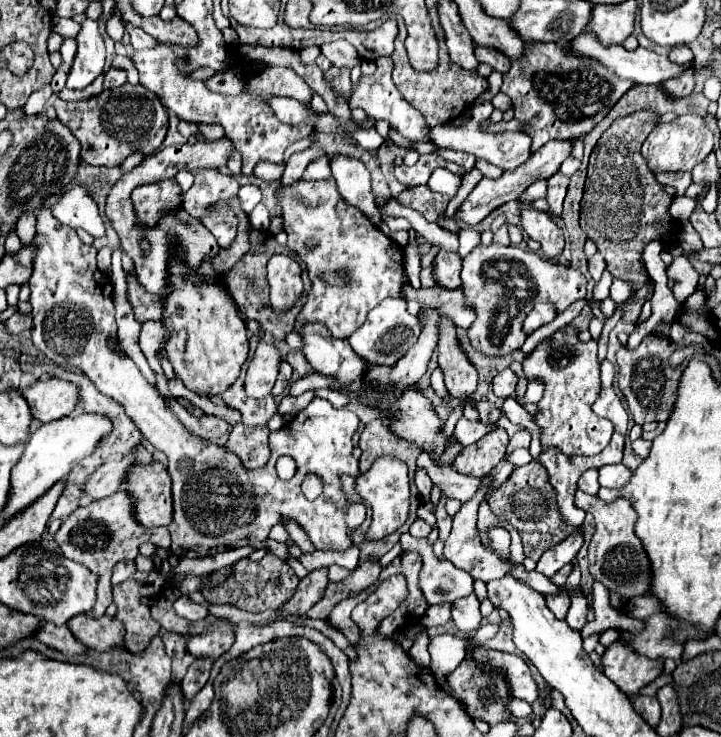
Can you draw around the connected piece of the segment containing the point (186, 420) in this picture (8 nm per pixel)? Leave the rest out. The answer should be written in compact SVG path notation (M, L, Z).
M161 394L161 398L165 400L165 404L169 406L169 410L175 414L175 418L187 428L189 434L197 436L197 438L205 438L205 440L215 440L225 436L225 432L229 432L229 422L225 422L223 418L217 416L203 416L203 418L195 418L193 414L189 414L175 396L169 394Z

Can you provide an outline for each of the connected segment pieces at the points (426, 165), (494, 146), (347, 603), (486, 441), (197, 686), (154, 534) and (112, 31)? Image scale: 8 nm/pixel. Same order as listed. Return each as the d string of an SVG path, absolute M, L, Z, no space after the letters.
M427 154L427 156L421 156L414 166L409 167L405 164L395 166L394 175L406 187L425 185L433 170L438 167L449 168L455 174L463 174L463 168L461 166L451 164L451 162L445 161L441 156Z
M491 100L485 102L475 102L473 104L473 114L471 114L471 122L467 126L453 126L451 122L447 124L439 124L435 128L431 128L431 142L439 148L453 148L453 150L463 150L463 152L471 152L477 158L483 158L503 170L515 170L517 166L521 166L523 162L527 162L527 158L531 158L531 136L525 132L501 132L501 134L487 134L479 130L479 124L483 120L489 118L493 106Z
M377 584L368 587L363 590L363 592L359 592L359 594L351 594L349 598L343 598L343 600L331 610L331 614L329 614L331 622L347 636L347 640L349 640L351 644L357 644L359 638L361 638L361 628L351 620L351 612L353 612L353 608L355 608L361 600L365 600L375 588L377 588Z
M495 428L475 444L463 448L461 456L457 456L455 460L455 470L459 474L481 478L495 466L495 462L499 462L499 458L503 458L507 444L507 432L503 428Z
M195 658L195 662L189 666L185 678L181 680L181 690L187 700L191 700L205 686L211 666L213 666L211 658Z
M119 490L107 498L93 500L87 506L77 508L57 530L55 542L61 546L63 554L89 568L99 576L97 602L93 606L93 616L103 616L105 608L111 604L111 570L119 560L133 560L139 556L139 546L151 542L161 548L171 546L171 536L167 528L145 528L135 516L135 498L127 490Z
M115 4L115 6L113 6L113 12L111 12L109 20L107 20L107 34L109 34L115 42L119 42L119 40L123 38L123 32L125 32L125 22L123 22L123 18L121 18L121 12L119 12L117 4Z

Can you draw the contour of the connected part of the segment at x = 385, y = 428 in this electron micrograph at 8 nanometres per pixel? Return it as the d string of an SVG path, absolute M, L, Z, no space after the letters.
M377 418L365 426L365 430L361 432L359 448L363 450L363 454L359 458L361 472L369 470L371 464L375 462L375 458L379 458L383 454L391 454L391 456L397 456L401 462L407 462L409 472L413 476L417 456L421 454L421 450L413 442L401 440L399 436L393 434L391 422L387 418Z

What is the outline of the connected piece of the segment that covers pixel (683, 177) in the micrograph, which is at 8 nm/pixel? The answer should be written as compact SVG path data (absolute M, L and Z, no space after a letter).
M661 172L661 174L655 174L655 176L662 185L675 188L679 196L689 188L692 179L691 172L685 172L684 174L681 174L681 172Z

